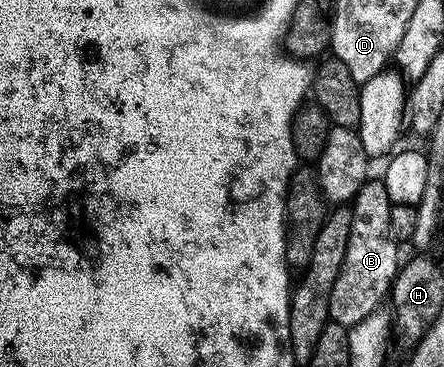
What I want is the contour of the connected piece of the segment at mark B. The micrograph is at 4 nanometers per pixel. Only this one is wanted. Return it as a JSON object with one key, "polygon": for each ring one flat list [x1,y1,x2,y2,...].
{"polygon":[[370,178,351,201,353,220,351,221,351,237,347,241,347,257,343,257,343,269,339,269,339,277,335,277,335,289,331,289,329,302,329,317,332,322,343,325,346,329,353,327,359,321,371,317,382,306,381,301,390,294,393,280,397,278,399,262,397,263,398,240,393,237,391,229,391,209,393,202,387,197,387,189,380,178]]}

